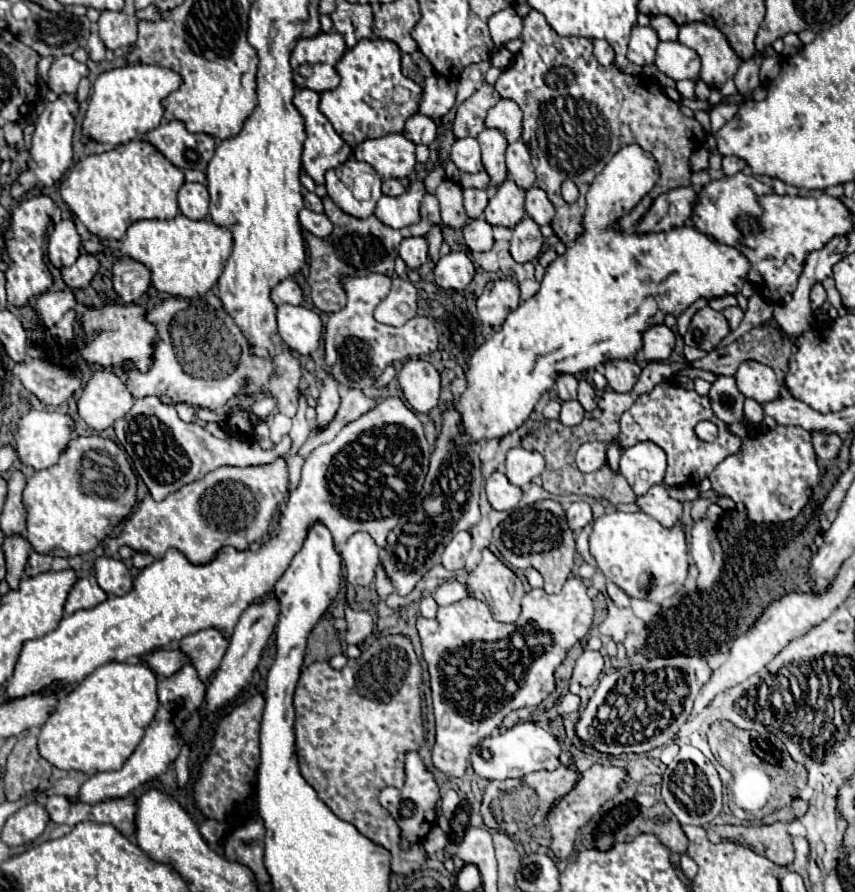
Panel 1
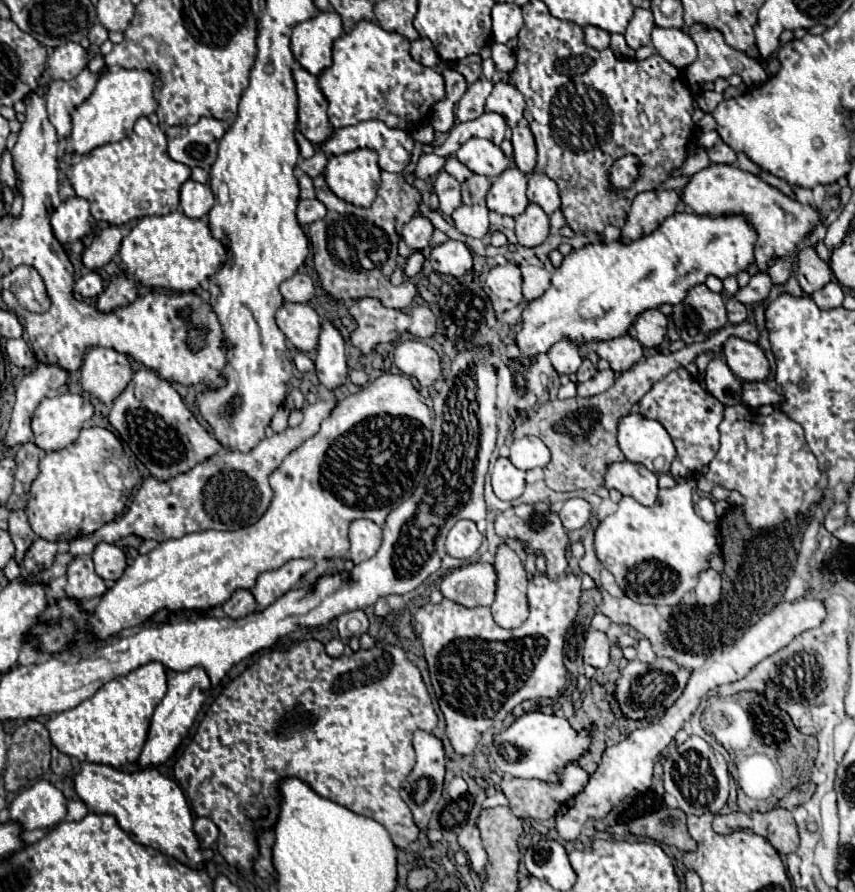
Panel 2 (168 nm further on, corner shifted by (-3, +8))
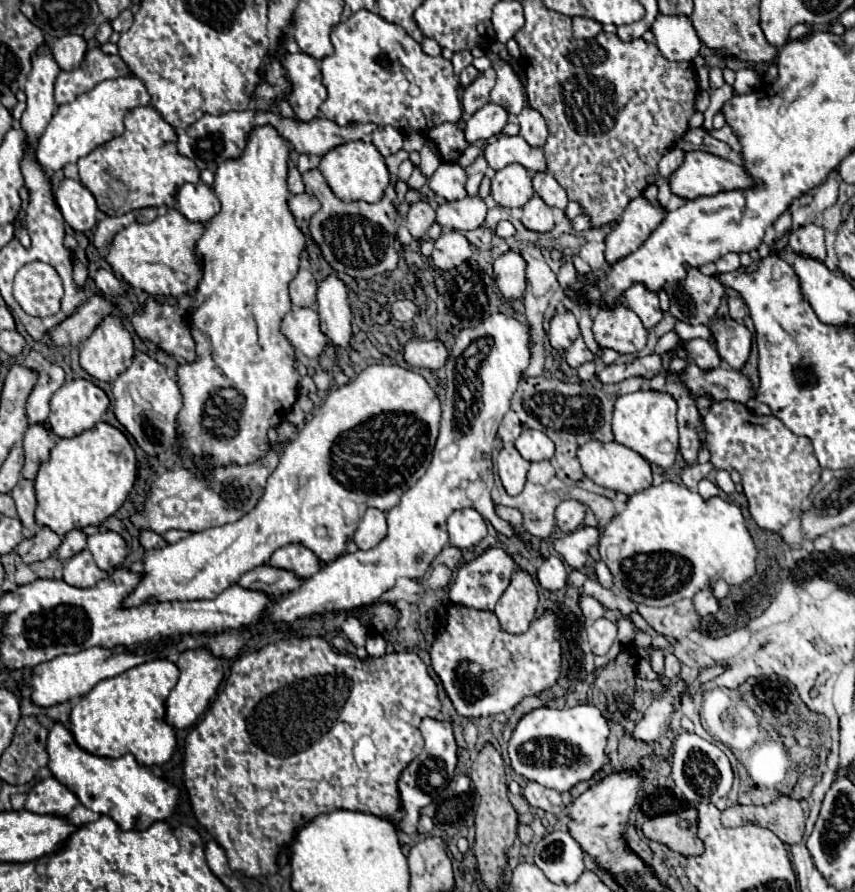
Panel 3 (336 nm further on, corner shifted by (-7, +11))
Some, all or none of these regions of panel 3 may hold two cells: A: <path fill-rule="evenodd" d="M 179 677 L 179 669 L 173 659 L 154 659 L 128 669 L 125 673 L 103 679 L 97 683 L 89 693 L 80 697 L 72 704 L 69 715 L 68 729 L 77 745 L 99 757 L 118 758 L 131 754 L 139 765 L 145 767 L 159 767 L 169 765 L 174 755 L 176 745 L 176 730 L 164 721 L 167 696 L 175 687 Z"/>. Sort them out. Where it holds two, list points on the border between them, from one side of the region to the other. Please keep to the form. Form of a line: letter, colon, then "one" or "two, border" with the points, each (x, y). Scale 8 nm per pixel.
A: one

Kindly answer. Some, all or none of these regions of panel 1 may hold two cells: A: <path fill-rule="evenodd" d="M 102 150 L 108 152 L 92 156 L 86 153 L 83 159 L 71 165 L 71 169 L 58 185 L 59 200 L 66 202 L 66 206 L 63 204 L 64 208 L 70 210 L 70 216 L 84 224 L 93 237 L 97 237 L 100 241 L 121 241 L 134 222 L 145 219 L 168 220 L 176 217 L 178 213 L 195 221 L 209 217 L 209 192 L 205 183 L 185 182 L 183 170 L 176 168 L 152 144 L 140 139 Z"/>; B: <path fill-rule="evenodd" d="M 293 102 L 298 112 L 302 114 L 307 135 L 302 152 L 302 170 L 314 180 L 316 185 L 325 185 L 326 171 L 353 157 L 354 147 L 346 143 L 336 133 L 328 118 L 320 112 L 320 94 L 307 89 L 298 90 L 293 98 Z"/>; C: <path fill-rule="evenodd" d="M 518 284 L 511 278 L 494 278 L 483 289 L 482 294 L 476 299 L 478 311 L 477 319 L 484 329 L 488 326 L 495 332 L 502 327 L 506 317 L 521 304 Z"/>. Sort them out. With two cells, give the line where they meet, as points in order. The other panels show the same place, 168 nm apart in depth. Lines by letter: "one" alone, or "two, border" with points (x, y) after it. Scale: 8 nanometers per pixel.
A: two, border (185, 182), (179, 188), (176, 195), (179, 212)
B: one
C: one

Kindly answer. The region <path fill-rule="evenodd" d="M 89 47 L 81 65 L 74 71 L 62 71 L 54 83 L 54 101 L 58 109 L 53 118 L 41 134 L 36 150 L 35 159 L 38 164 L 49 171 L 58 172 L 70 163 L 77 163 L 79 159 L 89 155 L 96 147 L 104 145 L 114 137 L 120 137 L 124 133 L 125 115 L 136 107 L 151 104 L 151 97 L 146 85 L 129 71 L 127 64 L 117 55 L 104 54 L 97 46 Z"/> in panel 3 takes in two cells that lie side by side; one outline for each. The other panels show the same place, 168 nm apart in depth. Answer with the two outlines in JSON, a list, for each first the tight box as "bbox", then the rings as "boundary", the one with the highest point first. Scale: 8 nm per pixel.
[{"bbox":[54,46,132,106],"boundary":[[[97,46],[89,47],[81,65],[74,71],[62,71],[54,83],[56,106],[74,101],[106,79],[132,76],[127,64],[117,55],[104,54]]]},{"bbox":[34,75,151,172],"boundary":[[[132,75],[101,81],[88,93],[78,95],[74,101],[58,105],[38,141],[34,152],[35,159],[42,168],[52,172],[64,169],[70,163],[77,163],[96,147],[104,145],[114,137],[120,137],[125,129],[125,115],[131,109],[150,104],[151,97],[139,77]]]}]

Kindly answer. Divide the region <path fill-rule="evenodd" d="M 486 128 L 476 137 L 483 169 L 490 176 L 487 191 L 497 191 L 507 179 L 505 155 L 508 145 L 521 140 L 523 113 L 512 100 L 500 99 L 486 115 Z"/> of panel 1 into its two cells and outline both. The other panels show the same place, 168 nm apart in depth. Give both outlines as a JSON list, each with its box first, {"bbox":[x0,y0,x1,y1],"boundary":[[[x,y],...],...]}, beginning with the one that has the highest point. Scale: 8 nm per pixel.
[{"bbox":[485,99,523,144],"boundary":[[[500,99],[486,115],[485,126],[498,130],[512,144],[521,140],[523,129],[523,113],[518,104],[512,100]]]},{"bbox":[475,127,509,191],"boundary":[[[487,127],[475,137],[481,148],[483,169],[490,176],[487,191],[497,191],[498,187],[507,179],[508,169],[506,168],[505,155],[509,142],[498,130]]]}]

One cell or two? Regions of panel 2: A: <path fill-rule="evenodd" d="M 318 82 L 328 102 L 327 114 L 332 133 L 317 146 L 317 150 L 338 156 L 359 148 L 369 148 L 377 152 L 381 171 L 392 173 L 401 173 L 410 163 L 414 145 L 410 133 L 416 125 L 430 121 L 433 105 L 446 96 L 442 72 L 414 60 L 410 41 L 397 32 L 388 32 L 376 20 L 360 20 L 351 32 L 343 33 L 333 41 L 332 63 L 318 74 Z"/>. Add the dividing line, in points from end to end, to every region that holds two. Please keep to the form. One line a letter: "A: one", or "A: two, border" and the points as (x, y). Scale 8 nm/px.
A: two, border (332, 129), (348, 126), (366, 119), (378, 119), (389, 127), (399, 128), (409, 133)

